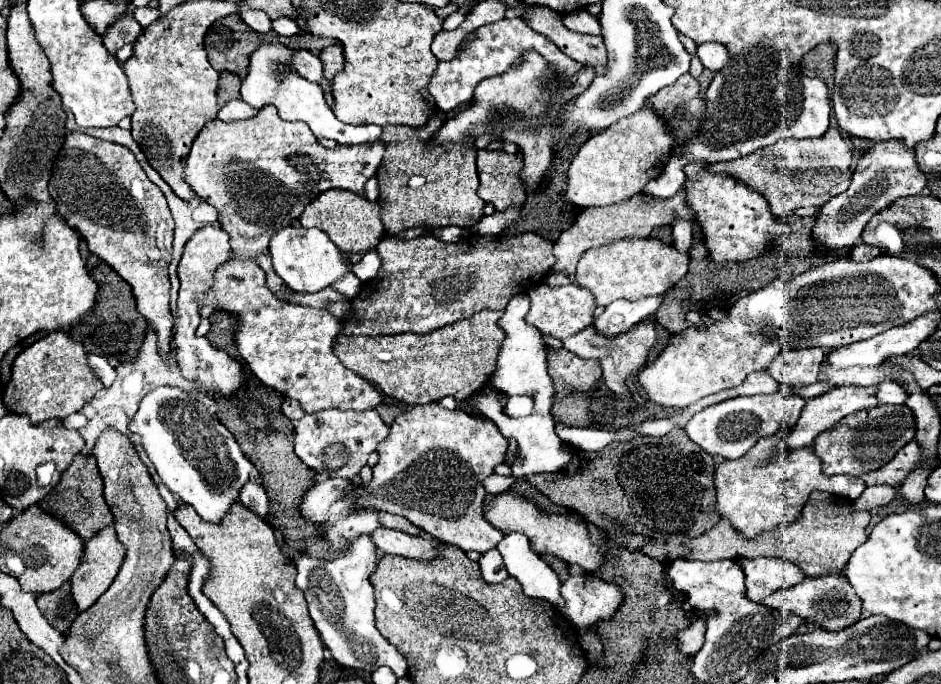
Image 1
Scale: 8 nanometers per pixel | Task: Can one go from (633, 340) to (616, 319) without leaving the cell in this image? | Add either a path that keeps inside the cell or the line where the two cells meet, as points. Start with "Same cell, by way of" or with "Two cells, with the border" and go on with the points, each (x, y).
Two cells, with the border (593, 326), (593, 330), (597, 334), (615, 337), (620, 333), (631, 331), (637, 324), (640, 324), (640, 321), (650, 318)

